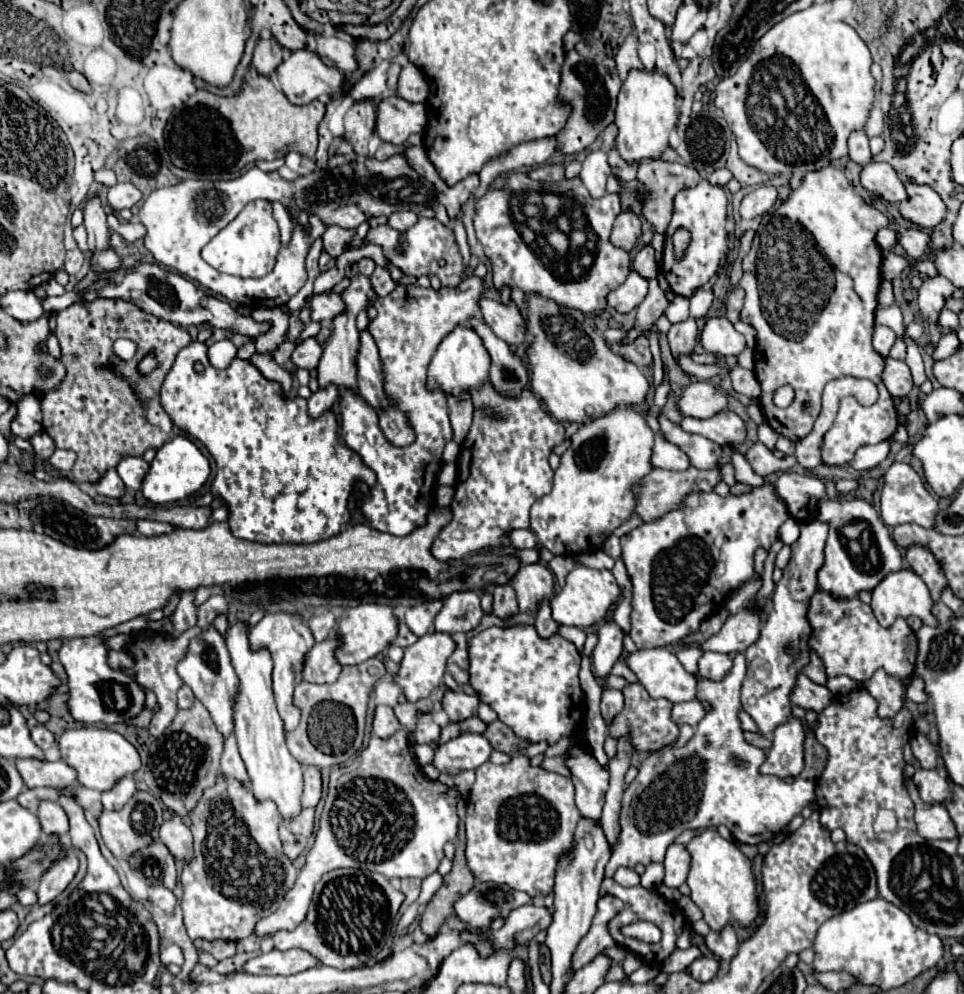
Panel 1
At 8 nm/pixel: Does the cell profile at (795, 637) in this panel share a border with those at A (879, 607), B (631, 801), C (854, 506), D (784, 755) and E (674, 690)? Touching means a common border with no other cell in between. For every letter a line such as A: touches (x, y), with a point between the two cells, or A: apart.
A: apart
B: touches (743, 680)
C: touches (823, 551)
D: touches (779, 725)
E: apart

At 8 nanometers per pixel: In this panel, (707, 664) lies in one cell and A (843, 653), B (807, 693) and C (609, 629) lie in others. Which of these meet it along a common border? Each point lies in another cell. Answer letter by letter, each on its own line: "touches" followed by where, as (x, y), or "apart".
A: apart
B: apart
C: apart

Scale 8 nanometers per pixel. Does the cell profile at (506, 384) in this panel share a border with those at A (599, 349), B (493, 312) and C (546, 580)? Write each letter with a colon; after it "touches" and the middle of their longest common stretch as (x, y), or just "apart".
A: touches (529, 373)
B: touches (493, 331)
C: apart

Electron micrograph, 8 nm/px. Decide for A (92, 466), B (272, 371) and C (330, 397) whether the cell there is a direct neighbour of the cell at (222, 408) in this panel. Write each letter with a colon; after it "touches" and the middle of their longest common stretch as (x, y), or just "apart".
A: touches (162, 385)
B: touches (268, 379)
C: touches (314, 417)

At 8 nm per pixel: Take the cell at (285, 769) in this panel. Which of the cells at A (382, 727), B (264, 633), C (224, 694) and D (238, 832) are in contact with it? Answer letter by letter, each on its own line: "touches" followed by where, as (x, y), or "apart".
A: apart
B: touches (271, 677)
C: touches (238, 681)
D: touches (265, 801)

